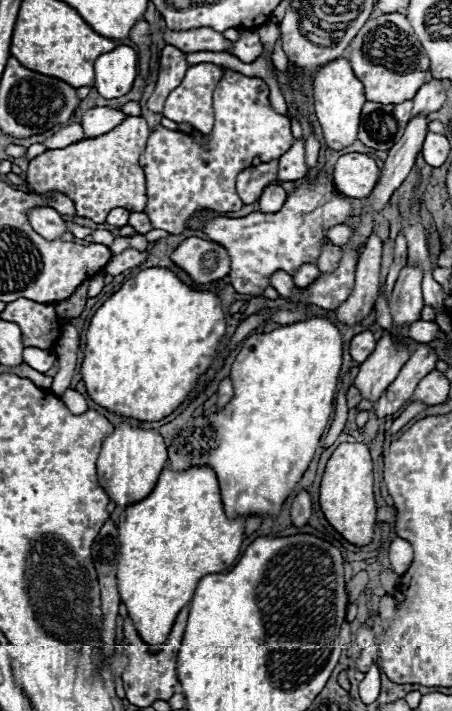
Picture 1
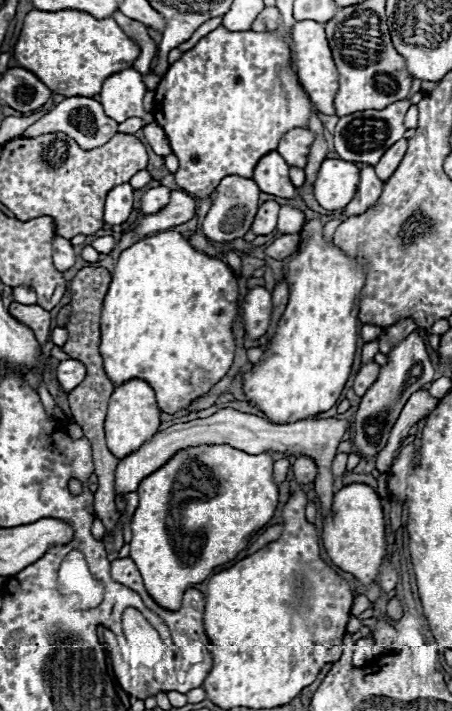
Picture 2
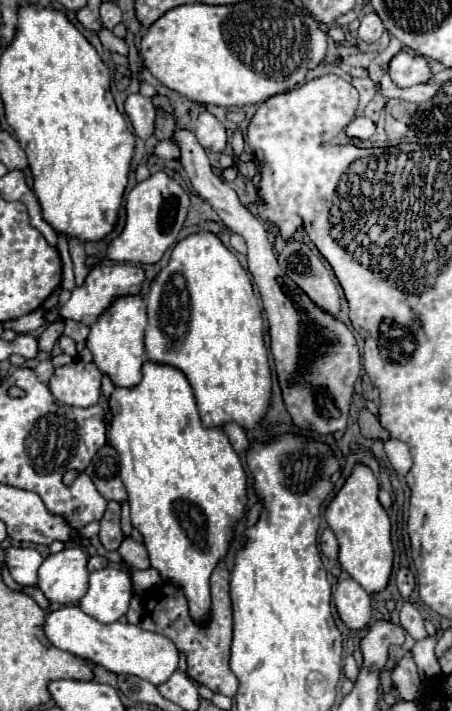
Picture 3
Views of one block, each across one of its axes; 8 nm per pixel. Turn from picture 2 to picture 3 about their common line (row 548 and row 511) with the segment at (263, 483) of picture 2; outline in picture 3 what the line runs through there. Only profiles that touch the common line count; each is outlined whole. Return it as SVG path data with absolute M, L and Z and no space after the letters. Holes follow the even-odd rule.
M146 360L142 380L132 388L116 386L110 394L112 422L108 430L110 444L120 454L120 478L128 492L132 526L142 532L150 564L164 580L180 584L188 598L188 606L196 620L204 620L210 608L210 574L218 560L226 554L234 524L244 516L246 508L246 472L238 454L232 450L222 428L204 428L198 416L192 386L184 372Z

